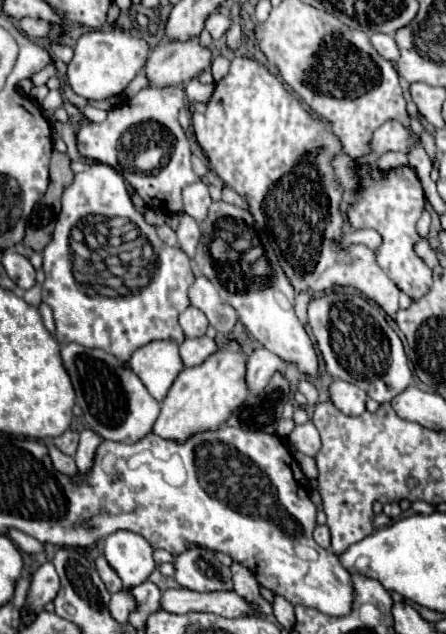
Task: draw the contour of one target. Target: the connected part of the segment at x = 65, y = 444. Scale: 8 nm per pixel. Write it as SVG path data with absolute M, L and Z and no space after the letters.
M68 429L68 431L64 431L60 437L56 437L52 443L54 443L62 453L74 455L74 453L76 453L76 447L78 447L78 431Z

